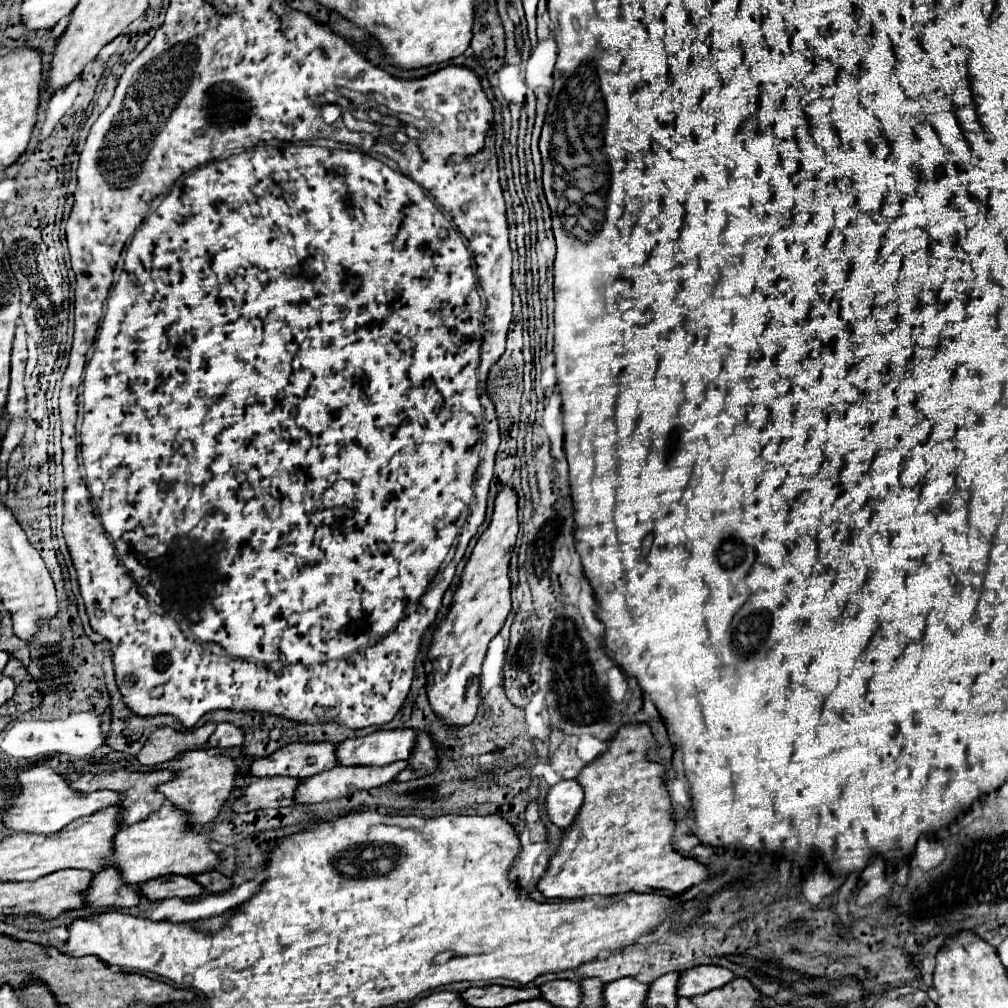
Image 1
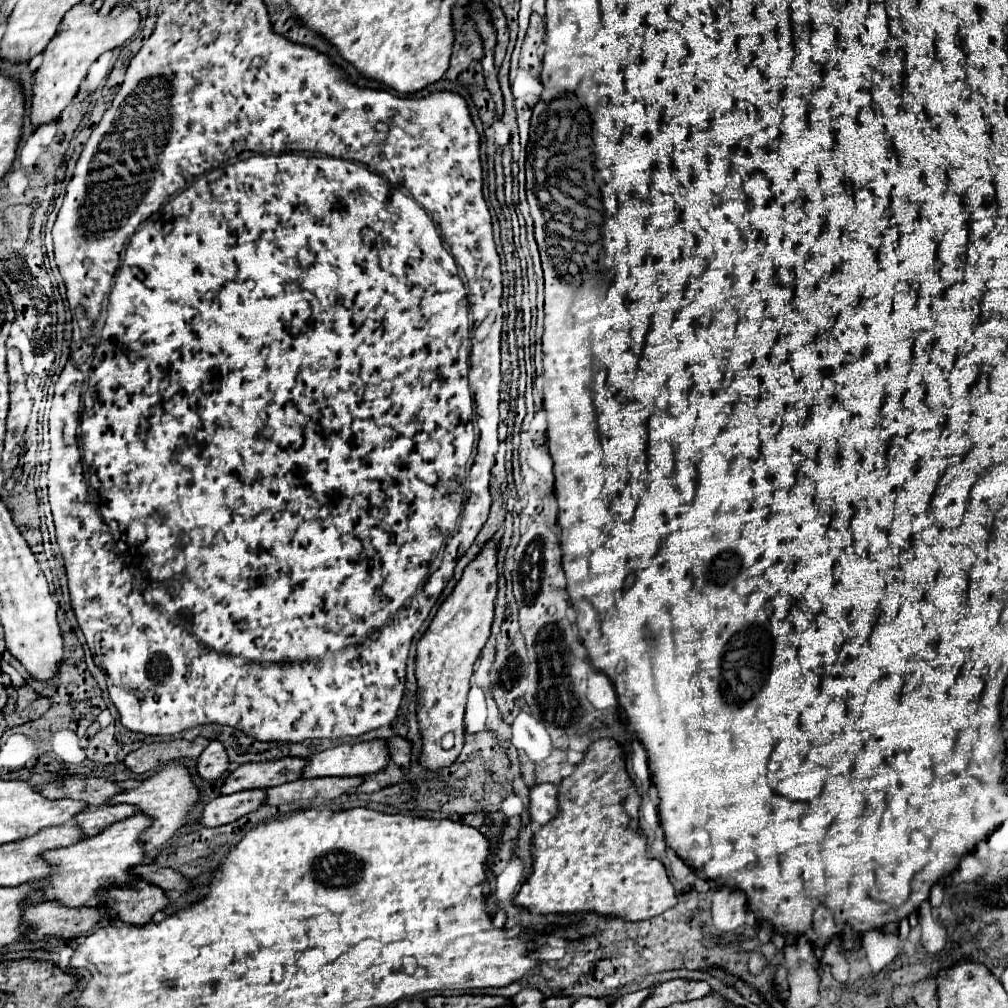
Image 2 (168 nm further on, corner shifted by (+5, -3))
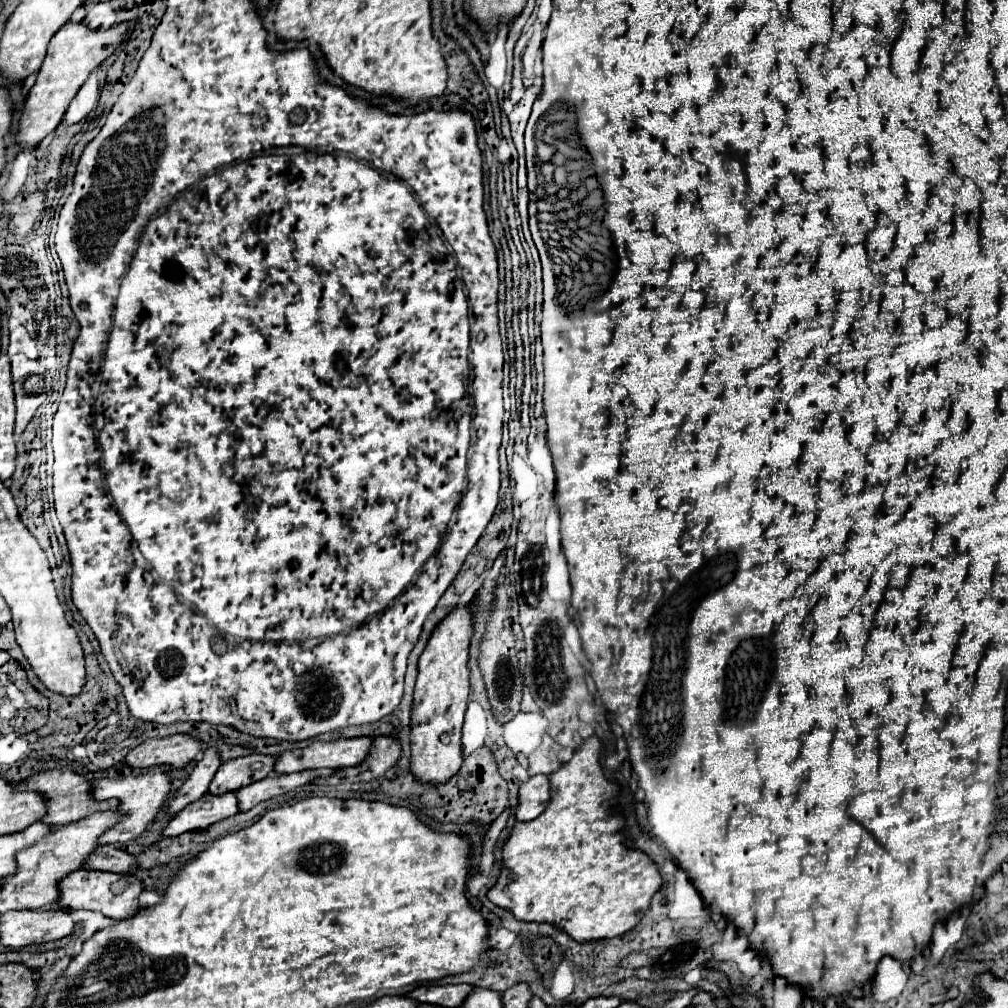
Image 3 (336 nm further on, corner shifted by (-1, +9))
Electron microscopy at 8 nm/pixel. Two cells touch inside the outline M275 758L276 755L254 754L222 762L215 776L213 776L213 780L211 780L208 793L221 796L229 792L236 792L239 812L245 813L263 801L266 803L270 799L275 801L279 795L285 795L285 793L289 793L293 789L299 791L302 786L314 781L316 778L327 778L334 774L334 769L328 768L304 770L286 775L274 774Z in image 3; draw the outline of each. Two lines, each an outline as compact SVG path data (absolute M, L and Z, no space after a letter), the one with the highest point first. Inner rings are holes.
M254 754L222 762L208 789L211 795L239 791L274 774L274 756Z
M321 768L286 775L270 775L265 779L261 779L261 781L251 783L250 786L242 787L239 791L236 791L239 812L245 813L263 801L266 803L270 799L275 801L279 795L285 795L285 793L289 793L293 789L299 791L302 786L314 781L314 779L319 777L327 778L333 774L334 769Z

